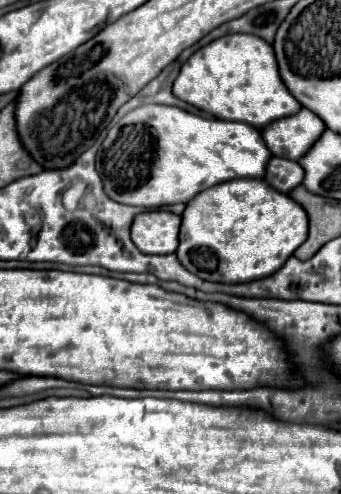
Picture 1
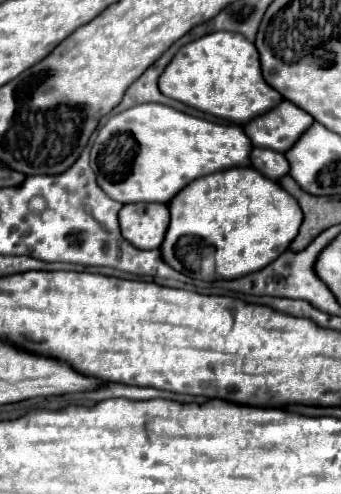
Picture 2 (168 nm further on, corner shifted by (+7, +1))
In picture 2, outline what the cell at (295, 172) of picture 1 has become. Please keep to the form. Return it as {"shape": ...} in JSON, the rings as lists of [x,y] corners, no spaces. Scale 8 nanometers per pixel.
{"shape":[[[253,149],[251,153],[251,165],[263,173],[265,177],[279,181],[281,177],[285,177],[289,173],[289,161],[285,159],[283,153],[271,151],[271,149]]]}

